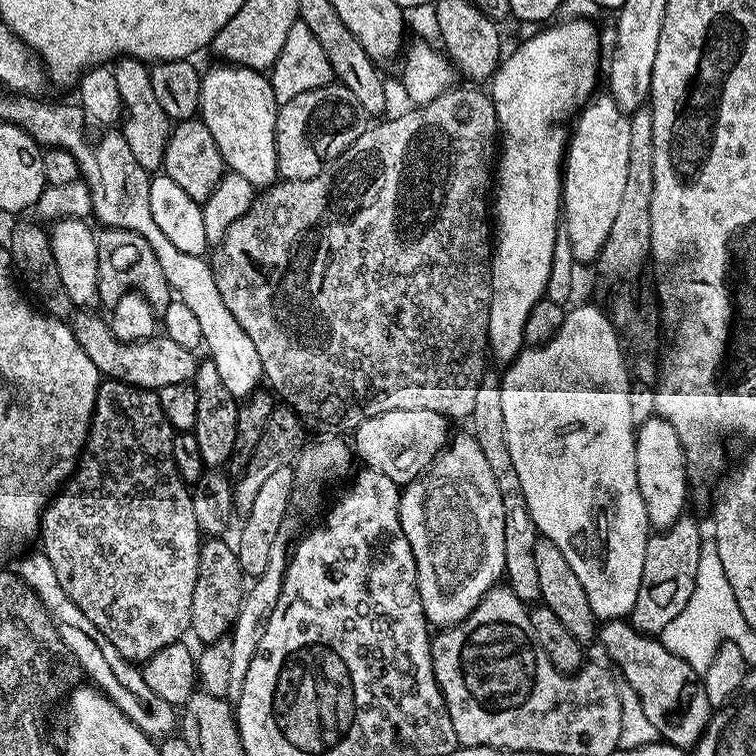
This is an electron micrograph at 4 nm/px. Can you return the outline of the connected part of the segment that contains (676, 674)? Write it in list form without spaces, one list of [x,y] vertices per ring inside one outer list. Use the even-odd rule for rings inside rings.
[[[627,619],[610,620],[598,628],[598,644],[608,651],[608,656],[620,667],[619,675],[627,687],[638,694],[642,712],[656,728],[661,741],[673,744],[675,748],[693,748],[708,729],[714,705],[706,694],[701,673],[693,670],[678,654],[670,654],[660,639],[645,636],[632,627]]]

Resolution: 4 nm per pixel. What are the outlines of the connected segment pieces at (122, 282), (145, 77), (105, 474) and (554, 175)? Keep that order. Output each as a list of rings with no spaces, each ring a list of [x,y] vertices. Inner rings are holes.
[[[104,228],[97,233],[98,246],[98,280],[97,284],[104,284],[104,288],[116,288],[116,292],[126,294],[138,291],[143,294],[153,310],[162,314],[174,293],[166,276],[159,265],[158,256],[153,247],[141,235],[121,228]]]
[[[126,56],[115,61],[112,73],[114,82],[118,84],[118,94],[122,98],[124,107],[122,134],[126,138],[126,146],[130,146],[130,151],[138,161],[138,166],[142,166],[150,174],[159,173],[164,167],[166,142],[174,124],[168,119],[166,110],[162,110],[158,97],[154,95],[154,84],[149,65],[143,60]]]
[[[105,379],[96,395],[88,440],[76,468],[40,517],[38,540],[44,543],[42,550],[50,558],[62,590],[114,642],[114,650],[133,662],[146,661],[164,646],[181,643],[192,627],[190,602],[194,602],[194,582],[198,582],[202,533],[194,518],[189,485],[174,466],[173,435],[155,391]]]
[[[564,18],[560,22],[543,27],[528,39],[521,39],[513,53],[501,59],[490,81],[490,95],[496,111],[496,123],[502,133],[502,147],[498,152],[500,172],[498,168],[498,179],[494,184],[494,255],[488,348],[491,359],[493,356],[500,366],[511,364],[519,352],[524,351],[526,318],[530,318],[530,310],[534,310],[538,301],[545,299],[554,259],[556,228],[562,220],[560,185],[566,155],[566,128],[563,124],[567,125],[592,99],[597,91],[596,79],[602,76],[600,32],[592,25],[593,21]]]

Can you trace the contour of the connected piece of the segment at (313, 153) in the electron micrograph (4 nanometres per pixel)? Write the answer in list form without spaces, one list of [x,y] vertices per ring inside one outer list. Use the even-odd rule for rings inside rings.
[[[338,82],[298,94],[276,109],[274,146],[278,156],[279,179],[305,180],[322,174],[325,168],[364,133],[366,113],[358,98]]]

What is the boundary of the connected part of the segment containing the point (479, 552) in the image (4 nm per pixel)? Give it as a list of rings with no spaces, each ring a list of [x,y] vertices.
[[[453,435],[446,450],[433,460],[431,468],[403,485],[400,521],[406,542],[410,542],[410,550],[414,554],[418,594],[422,598],[422,610],[429,625],[443,630],[465,620],[483,596],[501,583],[506,566],[506,514],[502,510],[502,494],[498,494],[494,473],[486,463],[486,454],[482,454],[472,435]]]

